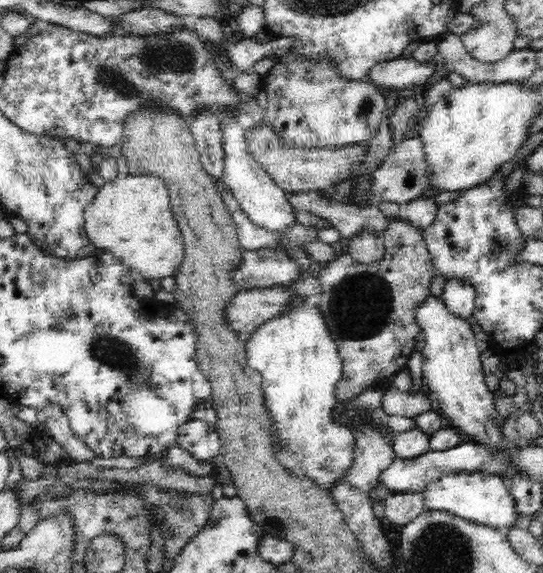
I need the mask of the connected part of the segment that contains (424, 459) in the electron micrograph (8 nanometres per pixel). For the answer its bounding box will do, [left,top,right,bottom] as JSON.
[379,442,504,494]

